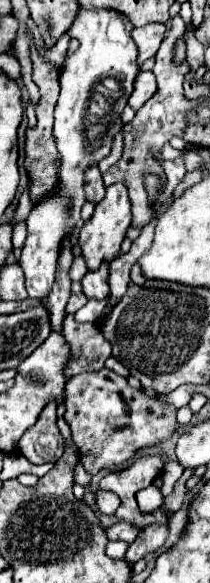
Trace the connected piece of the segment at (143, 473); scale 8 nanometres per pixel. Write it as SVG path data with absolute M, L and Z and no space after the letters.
M140 457L132 467L108 473L100 481L102 491L112 491L120 497L120 507L116 511L116 517L126 523L136 523L140 529L148 523L168 523L168 517L162 511L154 511L150 515L142 515L136 503L136 493L140 489L146 489L152 485L154 477L162 473L162 461L160 457Z

